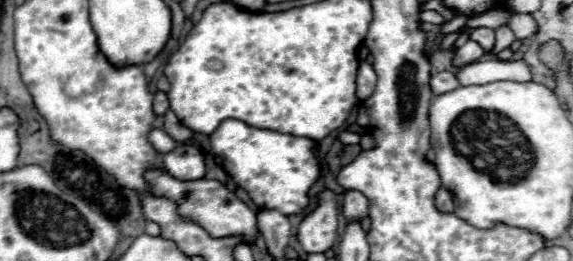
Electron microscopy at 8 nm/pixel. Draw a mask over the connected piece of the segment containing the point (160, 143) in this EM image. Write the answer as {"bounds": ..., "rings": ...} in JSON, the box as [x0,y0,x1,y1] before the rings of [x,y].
{"bounds":[149,129,177,153],"rings":[[[151,129],[149,133],[149,143],[155,147],[157,153],[169,153],[177,143],[173,139],[169,139],[169,135],[163,129]]]}

